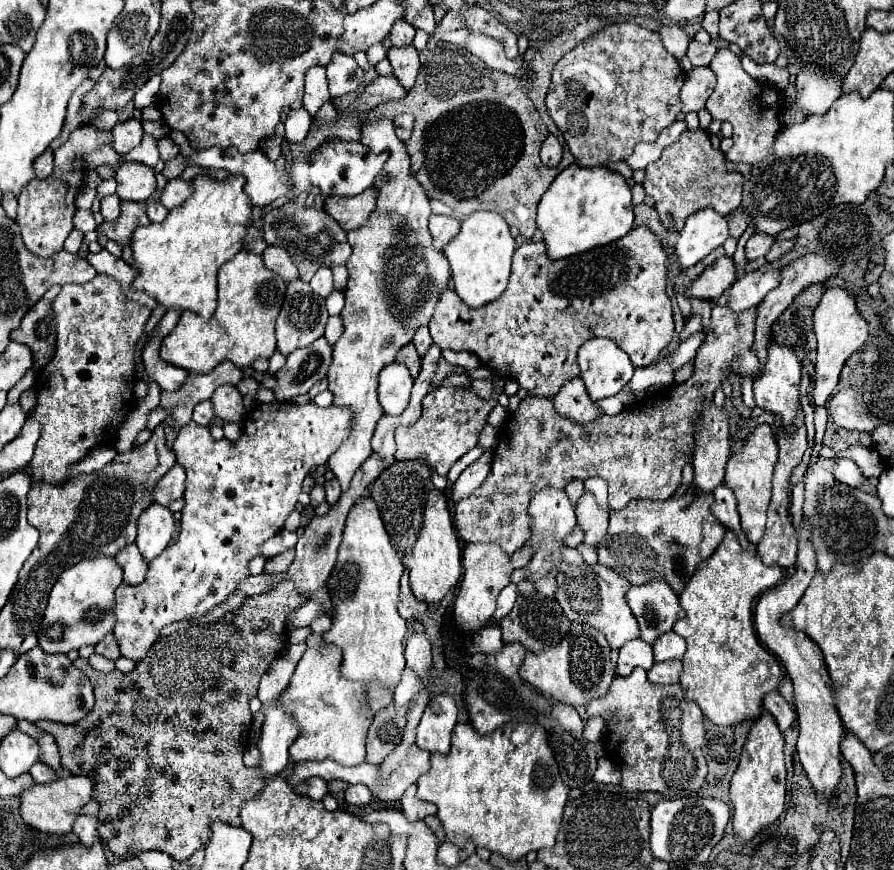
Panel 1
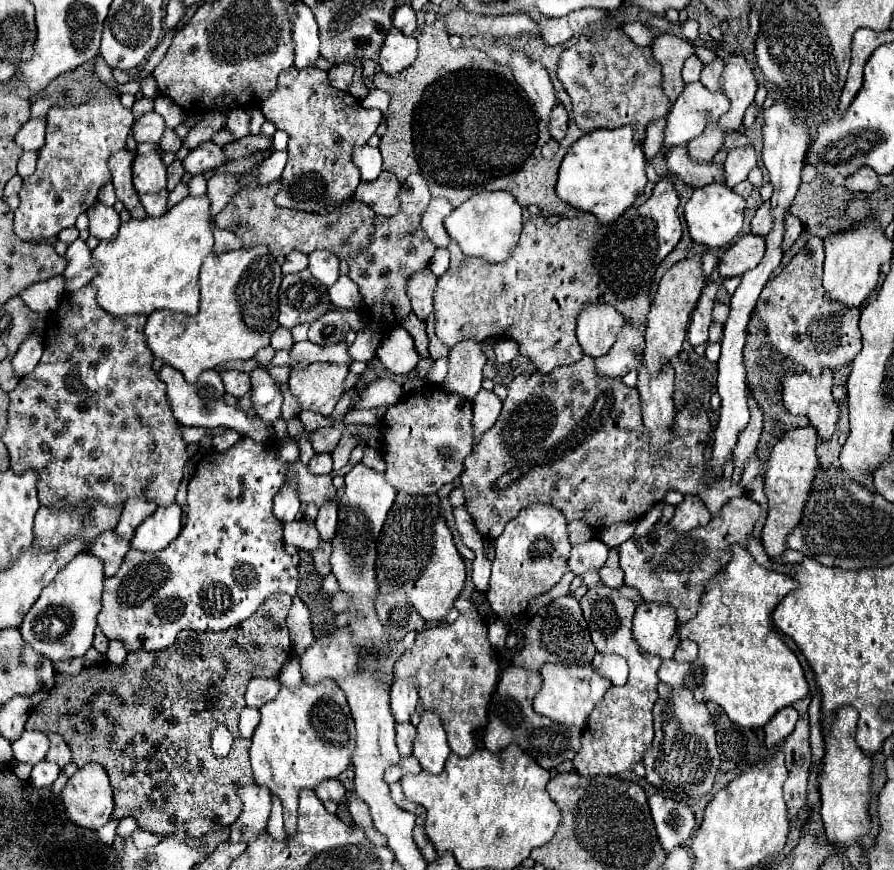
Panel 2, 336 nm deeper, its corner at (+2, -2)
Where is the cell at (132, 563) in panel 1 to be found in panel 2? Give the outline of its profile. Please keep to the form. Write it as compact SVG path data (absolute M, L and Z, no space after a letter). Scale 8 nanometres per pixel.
M113 530L103 532L91 548L91 554L105 562L105 576L115 576L119 566L123 564L123 556L127 556L131 544L129 540L121 540Z

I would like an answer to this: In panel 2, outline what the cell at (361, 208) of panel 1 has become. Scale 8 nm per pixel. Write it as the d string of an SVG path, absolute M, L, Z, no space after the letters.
M381 172L381 176L375 182L371 184L361 182L359 188L355 190L355 198L367 204L375 214L393 216L399 210L399 198L397 198L399 188L401 184L391 172Z

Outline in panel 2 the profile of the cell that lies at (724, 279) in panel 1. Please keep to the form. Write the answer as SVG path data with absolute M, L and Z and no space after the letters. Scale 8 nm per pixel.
M747 234L739 238L719 260L719 276L733 278L743 276L747 270L755 268L765 254L765 238Z

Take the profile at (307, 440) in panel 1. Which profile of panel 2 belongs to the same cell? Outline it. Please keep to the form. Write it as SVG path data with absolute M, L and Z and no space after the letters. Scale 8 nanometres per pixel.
M241 436L241 440L237 444L233 444L229 450L225 452L211 452L207 454L195 470L195 476L189 482L189 492L187 492L187 522L181 530L181 534L163 550L159 552L139 552L139 550L129 550L129 554L123 560L123 566L119 568L119 572L113 578L105 578L105 588L103 588L103 608L97 616L97 622L103 630L103 634L109 640L119 640L123 642L123 646L127 648L127 652L159 652L167 646L173 644L173 640L177 638L177 634L181 630L195 630L195 632L221 632L227 630L231 626L237 626L239 622L247 620L271 594L277 592L285 592L289 596L297 594L297 568L291 562L291 556L285 552L283 548L283 524L279 520L275 520L273 516L273 496L277 494L277 490L283 486L283 458L279 456L279 450L275 448L275 444L267 442L267 444L259 444L255 440L251 440L249 436Z

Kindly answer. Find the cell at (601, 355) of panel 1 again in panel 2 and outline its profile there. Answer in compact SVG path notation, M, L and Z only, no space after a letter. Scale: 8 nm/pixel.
M587 304L579 314L577 340L583 354L591 358L605 356L623 328L623 316L609 304Z

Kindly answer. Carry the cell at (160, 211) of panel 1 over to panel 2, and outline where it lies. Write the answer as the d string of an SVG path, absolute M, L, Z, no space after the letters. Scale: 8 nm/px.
M167 190L157 194L143 194L141 202L145 206L145 212L149 216L163 216L167 212L167 196L169 196Z

